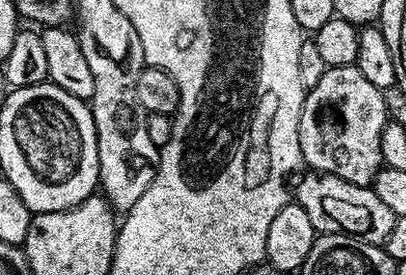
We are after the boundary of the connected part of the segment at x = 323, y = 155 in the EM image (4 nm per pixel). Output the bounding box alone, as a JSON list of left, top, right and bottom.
[300,65,388,185]

